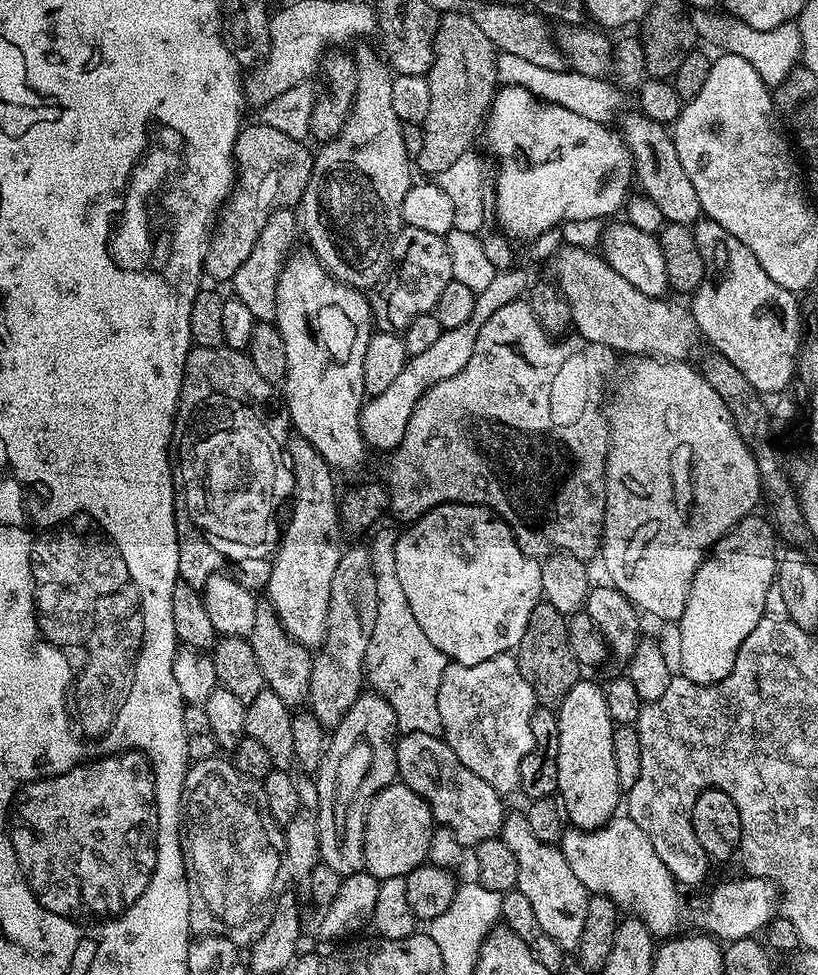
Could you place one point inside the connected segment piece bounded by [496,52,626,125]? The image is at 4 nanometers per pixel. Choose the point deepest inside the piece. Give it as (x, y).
(600, 100)

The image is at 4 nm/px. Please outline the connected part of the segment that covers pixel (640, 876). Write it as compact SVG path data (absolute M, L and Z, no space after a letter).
M617 814L601 828L584 831L569 827L560 838L558 847L570 862L570 870L582 882L589 894L610 898L617 909L629 908L635 919L645 924L653 937L668 938L680 924L680 892L677 880L658 858L654 842L646 838L646 830L626 814Z

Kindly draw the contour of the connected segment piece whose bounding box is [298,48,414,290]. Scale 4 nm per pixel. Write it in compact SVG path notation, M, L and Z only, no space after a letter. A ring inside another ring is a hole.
M360 48L354 52L358 86L352 113L339 136L327 141L320 153L315 153L312 177L298 208L302 217L302 236L308 239L310 251L320 259L332 277L361 290L375 289L390 271L396 238L402 231L402 202L414 183L414 164L407 156L406 142L402 142L404 124L398 114L394 114L394 73L385 57L377 49L376 52L372 48Z

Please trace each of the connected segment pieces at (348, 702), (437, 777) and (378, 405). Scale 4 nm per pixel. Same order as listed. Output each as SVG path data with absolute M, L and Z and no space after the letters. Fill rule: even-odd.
M365 545L364 547L354 546L350 549L347 547L340 555L338 569L334 570L327 634L312 661L312 682L308 691L310 711L320 720L325 729L337 728L340 720L350 710L350 706L354 706L361 692L365 691L364 659L366 658L366 646L370 644L370 637L377 622L377 610L378 586L374 579L371 551Z
M409 732L401 735L396 742L396 771L399 779L414 794L418 794L430 806L432 819L437 825L449 828L466 846L475 846L487 840L497 839L504 831L504 817L506 807L502 801L501 793L494 790L494 786L489 786L487 782L482 782L474 770L466 770L466 766L460 764L458 754L450 750L450 746L439 735L418 734Z
M516 266L505 272L497 272L485 290L477 293L474 311L467 326L445 329L445 332L439 336L433 346L430 346L429 350L408 360L402 373L398 374L397 380L389 385L389 389L384 390L380 395L371 397L365 403L360 412L359 429L362 430L365 443L371 449L395 451L401 438L408 432L409 420L422 394L438 382L461 373L470 362L470 358L473 357L478 334L482 326L490 320L491 315L502 307L508 306L510 302L523 299L531 291L533 285L538 282L538 278L530 269L520 267Z

